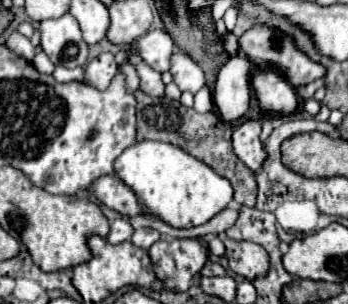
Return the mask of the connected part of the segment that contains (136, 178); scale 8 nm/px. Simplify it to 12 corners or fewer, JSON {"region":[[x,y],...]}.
{"region":[[143,140],[115,174],[173,228],[225,210],[233,186],[199,158]]}

